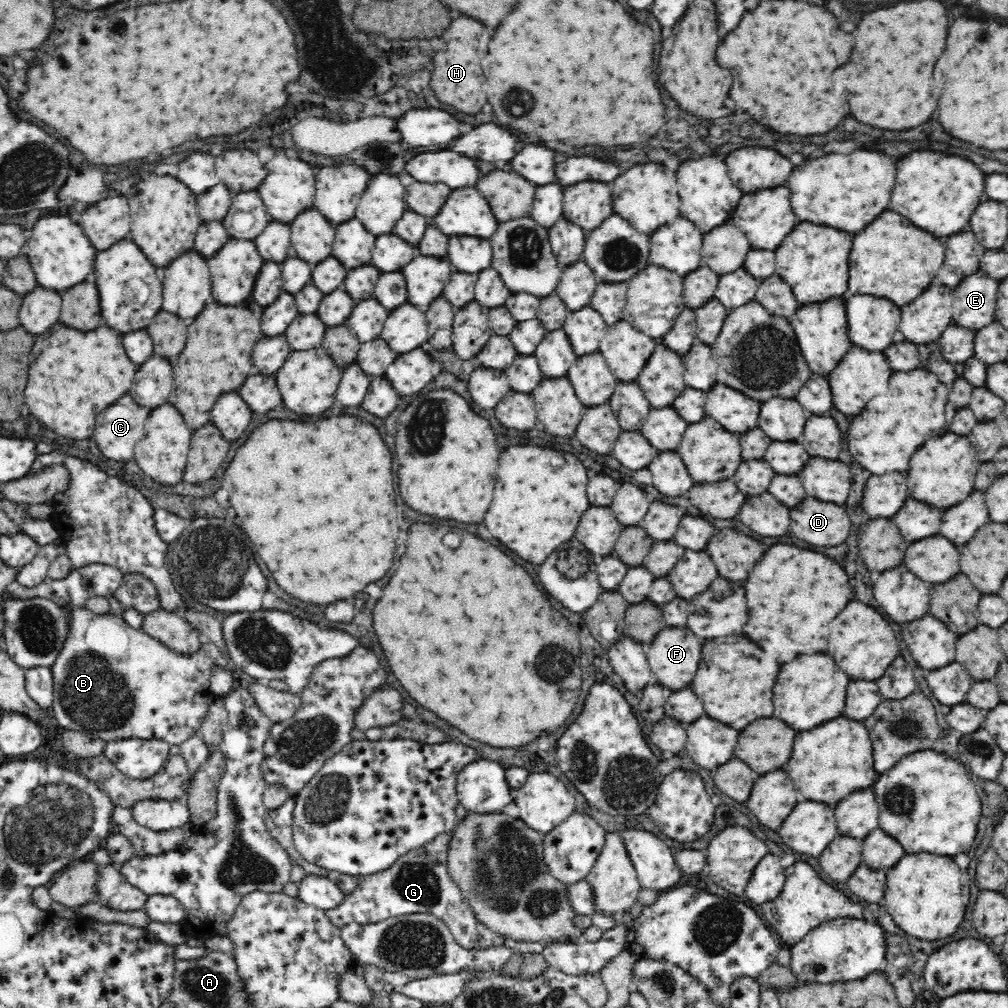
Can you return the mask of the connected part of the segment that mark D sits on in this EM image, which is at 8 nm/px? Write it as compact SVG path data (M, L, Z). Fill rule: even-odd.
M806 498L790 510L792 532L814 546L838 546L848 538L850 520L842 506Z

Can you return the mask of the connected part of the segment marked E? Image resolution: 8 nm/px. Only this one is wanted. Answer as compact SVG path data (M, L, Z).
M982 270L964 278L964 282L954 288L954 322L972 330L994 322L996 290L998 282Z

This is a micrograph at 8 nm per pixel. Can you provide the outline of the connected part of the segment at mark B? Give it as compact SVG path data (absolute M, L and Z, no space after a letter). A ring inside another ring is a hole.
M86 606L62 607L69 632L62 651L50 666L54 691L52 714L61 730L84 733L104 742L118 739L141 738L153 744L180 746L188 737L201 728L210 704L216 696L210 689L210 678L214 669L234 672L234 666L224 649L203 638L200 649L193 654L176 653L156 638L135 630L123 618L112 614L95 614Z

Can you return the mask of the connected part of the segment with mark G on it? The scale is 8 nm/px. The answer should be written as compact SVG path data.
M442 832L434 840L426 842L420 849L408 850L408 853L398 856L392 866L380 870L376 874L360 878L358 890L347 896L339 906L325 910L332 924L343 927L351 922L361 925L377 923L387 918L407 914L428 913L444 921L450 929L454 941L466 950L487 949L496 946L507 946L513 952L542 953L544 944L541 942L520 942L498 934L484 926L476 918L475 910L464 899L459 884L452 880L448 872L448 849L453 833Z

